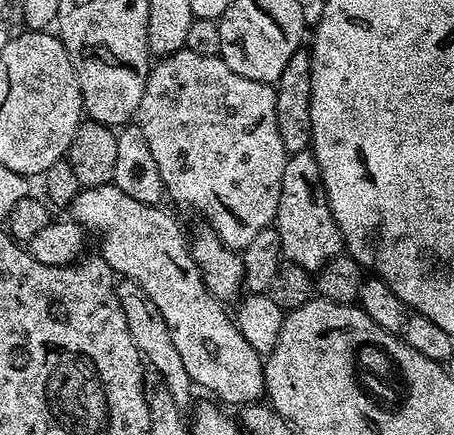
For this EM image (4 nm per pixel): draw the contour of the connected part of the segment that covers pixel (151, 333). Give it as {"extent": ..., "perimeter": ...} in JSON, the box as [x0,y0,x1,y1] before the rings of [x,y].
{"extent":[116,281,195,412],"perimeter":[[[122,281],[116,289],[120,305],[123,306],[124,317],[127,318],[128,329],[131,330],[132,340],[140,350],[142,357],[150,364],[151,368],[153,366],[164,378],[164,389],[171,394],[175,406],[178,406],[182,412],[188,411],[194,403],[193,392],[195,393],[195,388],[186,366],[183,365],[183,358],[180,357],[179,350],[176,349],[171,338],[163,314],[159,313],[152,300],[148,299],[141,288],[132,281]]]}

